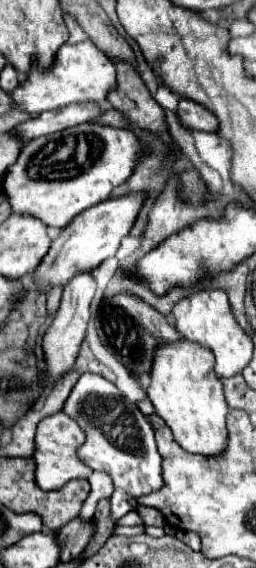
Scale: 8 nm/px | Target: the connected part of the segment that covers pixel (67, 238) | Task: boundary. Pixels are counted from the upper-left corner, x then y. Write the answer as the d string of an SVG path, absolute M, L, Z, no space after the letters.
M146 192L124 194L124 196L118 196L118 198L108 198L102 204L92 206L90 210L84 210L82 214L78 214L62 230L62 234L52 242L50 252L44 256L42 264L34 270L36 272L36 282L38 284L44 282L46 290L54 284L64 286L76 274L92 272L106 258L112 258L120 248L120 240L130 232L132 224L136 222L136 216L138 216L144 200L146 200Z

